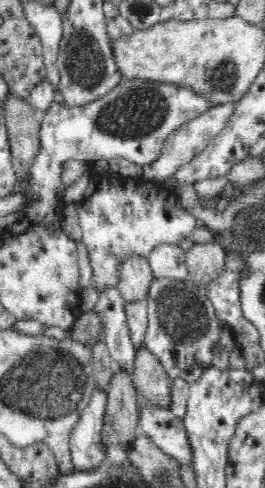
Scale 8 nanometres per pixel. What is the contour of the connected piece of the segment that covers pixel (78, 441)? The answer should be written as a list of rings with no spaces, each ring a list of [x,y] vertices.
[[[95,388],[81,408],[79,422],[74,426],[69,441],[72,465],[75,470],[89,471],[104,460],[100,447],[100,431],[107,408],[107,394]]]

